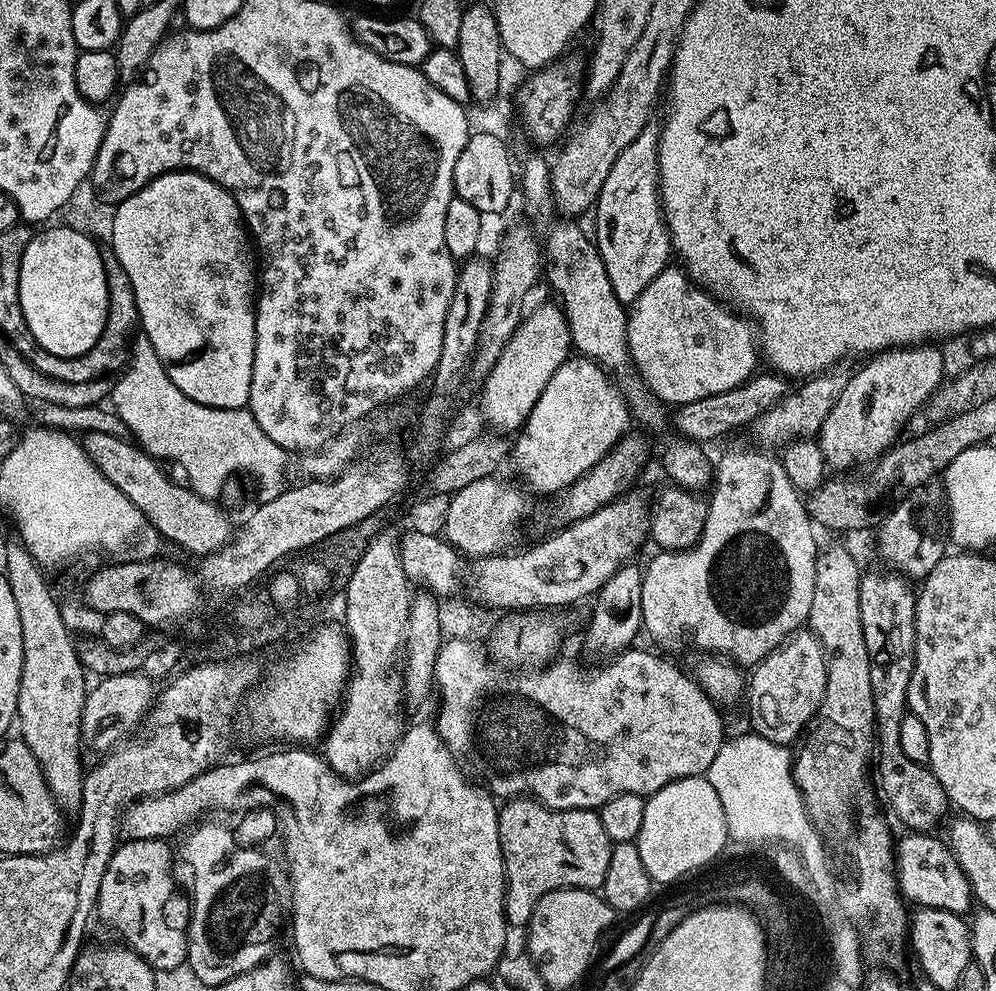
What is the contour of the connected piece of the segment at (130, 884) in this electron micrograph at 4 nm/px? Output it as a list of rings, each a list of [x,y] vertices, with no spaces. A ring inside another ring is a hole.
[[[124,840],[117,843],[114,854],[110,858],[110,862],[106,866],[106,874],[102,874],[102,890],[96,899],[95,915],[100,916],[100,920],[104,924],[109,924],[114,931],[117,932],[119,939],[123,941],[127,947],[133,948],[151,968],[155,968],[157,972],[173,970],[174,967],[182,967],[188,959],[188,917],[190,915],[190,900],[187,895],[184,896],[180,892],[176,892],[176,880],[172,877],[172,856],[174,860],[174,852],[167,848],[164,840]]]

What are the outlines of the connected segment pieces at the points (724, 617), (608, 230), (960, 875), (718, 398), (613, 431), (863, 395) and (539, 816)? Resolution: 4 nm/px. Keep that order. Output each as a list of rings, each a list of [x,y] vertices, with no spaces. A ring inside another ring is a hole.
[[[763,447],[756,448],[732,448],[720,464],[714,468],[714,487],[712,496],[708,500],[708,513],[706,514],[706,526],[693,548],[681,548],[679,550],[660,550],[656,557],[649,562],[648,568],[643,569],[642,578],[642,625],[645,633],[649,632],[664,648],[684,648],[687,644],[693,644],[700,648],[701,653],[727,656],[729,660],[735,660],[741,666],[755,666],[764,660],[772,651],[780,647],[794,632],[803,629],[808,622],[810,614],[810,602],[814,602],[814,574],[816,573],[816,536],[812,519],[808,516],[808,506],[805,497],[797,492],[796,487],[786,478],[786,470],[779,459],[771,456],[771,451]]]
[[[649,122],[618,154],[614,166],[610,166],[610,174],[606,174],[606,182],[602,182],[602,190],[598,194],[594,205],[596,212],[596,236],[594,232],[594,243],[596,251],[602,258],[602,266],[606,266],[606,278],[610,278],[610,286],[614,286],[614,294],[618,294],[620,301],[626,306],[631,306],[658,278],[662,269],[669,267],[668,256],[673,255],[672,238],[668,235],[668,225],[664,222],[664,209],[660,206],[660,163],[658,162],[658,146],[660,145],[660,128],[655,123]]]
[[[909,831],[895,845],[896,850],[896,880],[900,883],[900,893],[909,905],[919,906],[922,908],[937,908],[938,910],[946,910],[947,912],[967,913],[968,907],[973,907],[974,897],[972,894],[972,886],[966,874],[962,870],[962,866],[954,858],[951,848],[943,839],[940,840],[929,834],[927,831]]]
[[[771,370],[762,372],[745,380],[734,390],[722,390],[722,394],[714,394],[710,398],[698,398],[698,402],[683,405],[679,409],[680,417],[676,420],[676,428],[680,431],[677,433],[690,440],[705,442],[704,440],[716,440],[719,436],[734,431],[735,428],[745,429],[790,391],[789,381],[785,377]]]
[[[576,354],[564,361],[546,390],[534,402],[528,420],[512,445],[516,472],[536,492],[559,494],[582,478],[629,431],[630,413],[624,393],[600,365]]]
[[[932,342],[906,348],[888,348],[885,352],[875,353],[867,362],[861,363],[864,365],[860,369],[857,367],[853,371],[850,382],[846,382],[846,390],[842,390],[830,414],[826,414],[826,422],[822,422],[818,433],[818,443],[824,455],[825,465],[829,469],[859,469],[881,456],[887,448],[901,439],[900,431],[903,430],[904,423],[945,383],[944,356],[936,348],[939,347]]]
[[[512,798],[505,804],[508,805],[499,809],[498,834],[504,855],[504,916],[513,929],[523,929],[539,900],[554,890],[603,889],[613,843],[602,826],[599,811],[586,808],[548,808],[535,798]]]

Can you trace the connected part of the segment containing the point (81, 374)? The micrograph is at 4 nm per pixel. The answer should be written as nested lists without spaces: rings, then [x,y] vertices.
[[[116,276],[112,280],[112,320],[106,320],[102,326],[102,334],[98,342],[86,354],[75,356],[69,360],[56,357],[54,354],[49,356],[32,356],[32,365],[42,375],[62,382],[90,382],[91,379],[102,379],[111,377],[112,372],[119,373],[128,363],[130,355],[130,345],[134,340],[134,333],[138,328],[138,317],[136,315],[136,299],[134,298],[134,286],[130,286],[130,278],[126,276]]]

